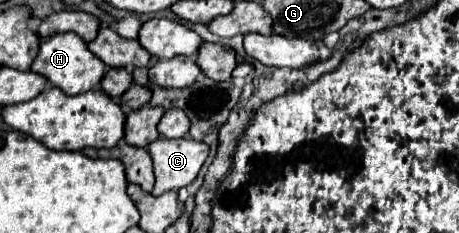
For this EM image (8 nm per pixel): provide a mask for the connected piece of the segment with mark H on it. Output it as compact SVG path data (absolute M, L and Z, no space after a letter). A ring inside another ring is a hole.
M65 32L65 34L51 36L45 42L41 42L39 54L33 60L31 70L37 74L43 74L53 86L61 88L65 94L75 96L75 94L81 94L99 86L105 74L105 64L93 52L89 52L89 46L85 40L79 40L75 32Z

